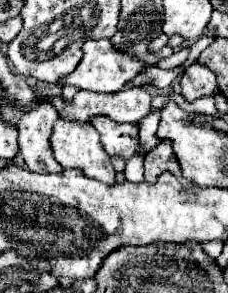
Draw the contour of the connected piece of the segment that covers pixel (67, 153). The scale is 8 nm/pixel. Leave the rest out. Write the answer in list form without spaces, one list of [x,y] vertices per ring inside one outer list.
[[[58,119],[52,133],[52,151],[56,161],[62,165],[62,169],[80,169],[86,177],[92,177],[96,181],[108,185],[116,183],[116,171],[110,163],[110,155],[104,153],[104,147],[100,145],[100,137],[92,125],[68,123],[64,119]]]

